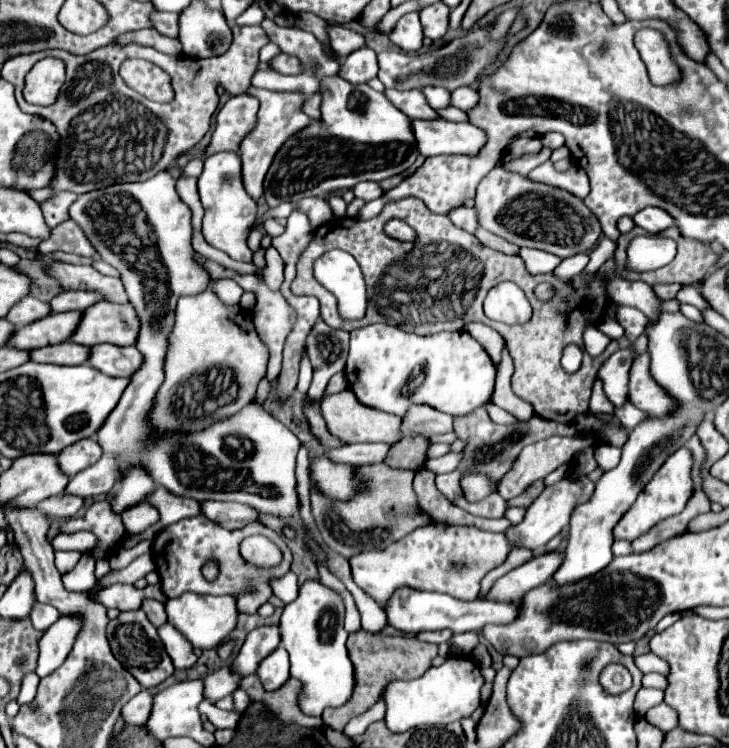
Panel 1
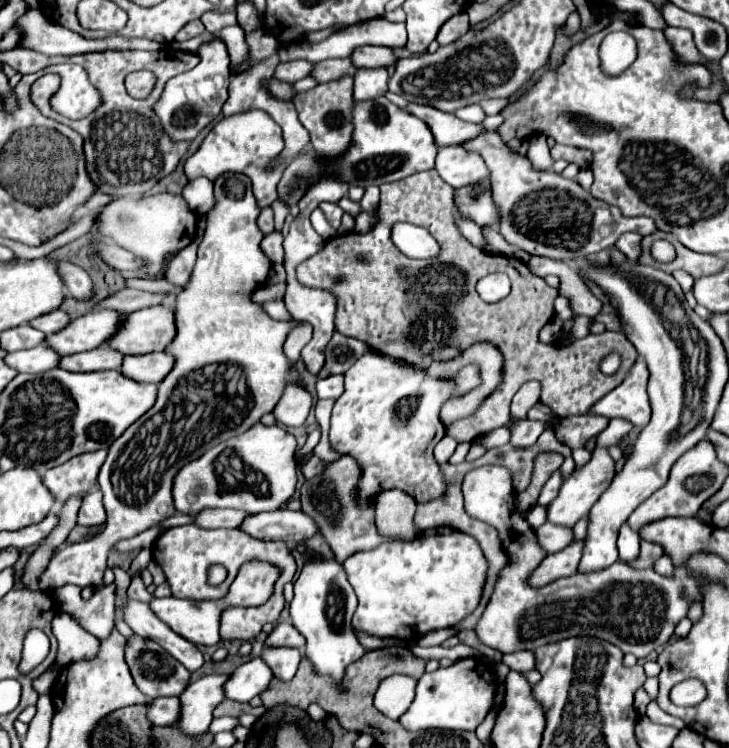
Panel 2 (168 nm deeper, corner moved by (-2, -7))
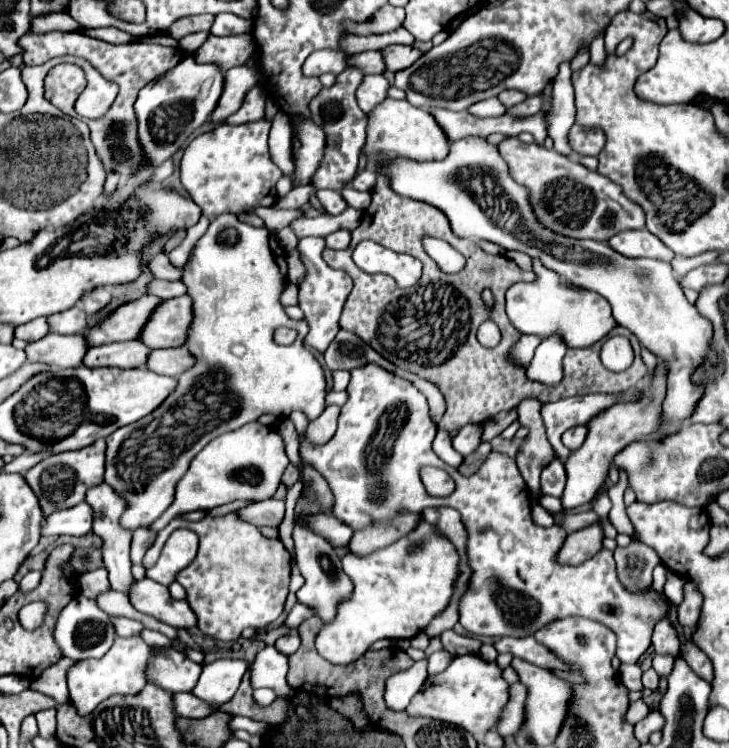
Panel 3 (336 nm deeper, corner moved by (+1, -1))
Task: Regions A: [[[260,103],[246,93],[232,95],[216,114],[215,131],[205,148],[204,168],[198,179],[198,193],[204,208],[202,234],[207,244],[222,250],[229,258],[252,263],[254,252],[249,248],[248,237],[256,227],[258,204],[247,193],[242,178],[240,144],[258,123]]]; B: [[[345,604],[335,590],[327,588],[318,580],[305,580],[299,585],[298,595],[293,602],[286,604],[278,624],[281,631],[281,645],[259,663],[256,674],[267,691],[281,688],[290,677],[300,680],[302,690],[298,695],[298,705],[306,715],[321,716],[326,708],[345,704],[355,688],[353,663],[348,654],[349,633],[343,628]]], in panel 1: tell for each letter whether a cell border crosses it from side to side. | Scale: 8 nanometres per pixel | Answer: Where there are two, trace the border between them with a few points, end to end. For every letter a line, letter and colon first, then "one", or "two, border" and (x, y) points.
A: two, border (239, 155), (233, 151), (218, 151), (204, 159)
B: two, border (281, 645), (288, 654), (290, 676)

